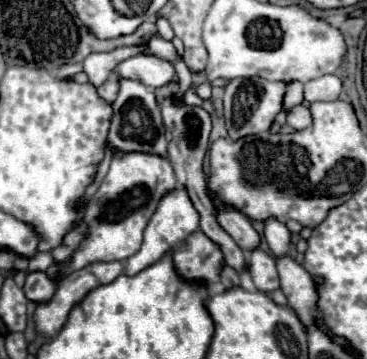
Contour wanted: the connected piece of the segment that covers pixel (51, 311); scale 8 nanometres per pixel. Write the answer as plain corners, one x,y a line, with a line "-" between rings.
97,262
97,264
91,264
91,266
83,268
83,270
77,270
77,272
69,274
69,276
65,276
63,280
59,280
53,298
49,302
45,302
45,304
37,304
37,308
33,312
35,330
39,334
47,336
47,338
53,338
63,328
63,324
67,322
67,316
69,316
71,308
75,304
79,304
89,290
93,290
97,284
109,284
109,282
113,282
121,272
123,272
123,264
121,262

